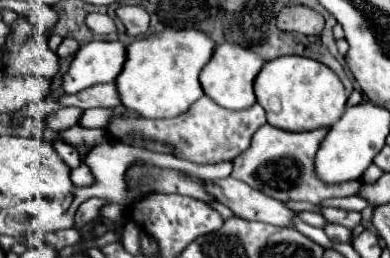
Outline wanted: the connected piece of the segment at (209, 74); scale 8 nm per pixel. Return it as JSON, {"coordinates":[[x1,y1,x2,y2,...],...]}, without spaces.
{"coordinates":[[222,43,222,45,216,47,212,61,204,67,204,71,200,75,202,89,220,107,234,109,234,111,252,107,256,103,254,79,256,79,256,75,262,69,264,63,266,61,258,53,254,53,252,49,246,49,246,47,240,47,240,45,234,45,234,43]]}

